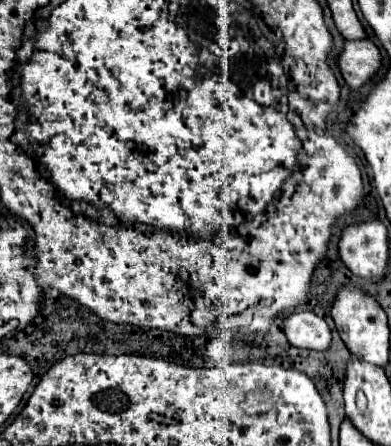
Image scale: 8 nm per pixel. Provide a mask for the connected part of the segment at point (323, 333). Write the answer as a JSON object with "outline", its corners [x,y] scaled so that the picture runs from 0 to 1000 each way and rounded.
{"outline":[[[752,697],[726,715],[726,747],[752,778],[834,787],[849,751],[834,720],[798,697]]]}

